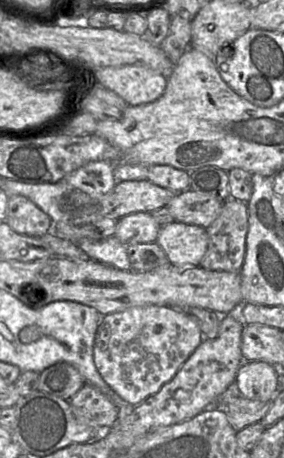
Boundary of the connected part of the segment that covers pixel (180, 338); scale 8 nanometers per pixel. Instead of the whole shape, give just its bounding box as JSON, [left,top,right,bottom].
[93,307,203,407]

